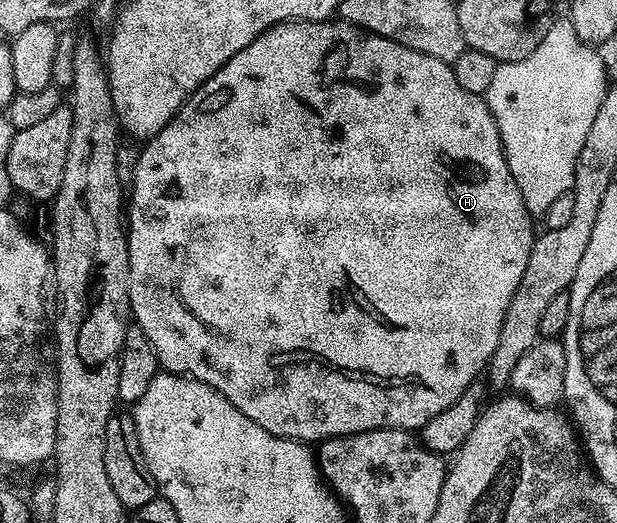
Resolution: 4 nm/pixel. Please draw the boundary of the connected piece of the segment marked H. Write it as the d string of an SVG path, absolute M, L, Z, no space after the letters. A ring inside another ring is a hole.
M340 19L281 21L260 33L254 41L247 43L247 47L243 47L243 51L239 51L228 63L219 67L219 71L215 71L211 79L203 82L179 107L177 114L154 137L148 138L144 145L138 155L138 162L135 163L133 186L127 194L129 312L143 335L147 335L157 356L157 364L164 372L180 373L183 377L193 377L215 387L219 395L223 395L236 409L243 411L247 419L259 423L263 431L271 431L271 435L302 443L320 443L328 437L342 437L368 429L420 431L426 423L435 419L435 415L439 415L439 411L443 411L443 407L451 407L451 403L455 403L477 381L475 379L480 371L482 374L488 366L495 351L495 343L499 343L499 331L503 327L503 315L507 315L511 295L515 295L515 287L519 287L519 279L523 279L523 271L527 271L527 259L535 240L534 218L523 203L523 195L511 175L511 167L507 167L501 136L488 103L482 94L463 91L463 87L459 87L450 62L423 55L423 51L403 47L391 39L368 33L365 29Z

